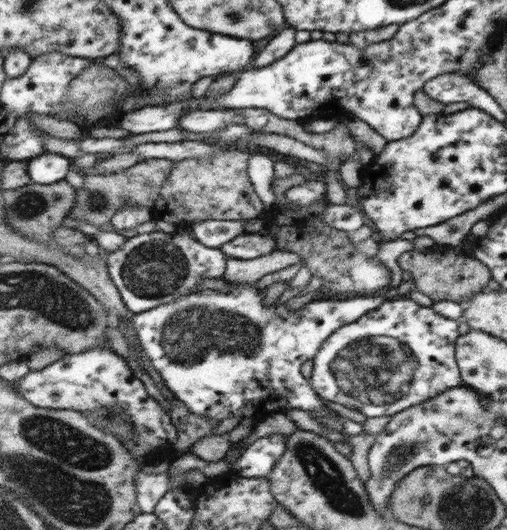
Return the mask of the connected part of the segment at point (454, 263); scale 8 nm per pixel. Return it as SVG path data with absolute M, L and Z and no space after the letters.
M413 249L403 253L397 262L403 271L410 273L416 290L437 301L466 304L475 293L487 290L484 287L487 287L491 279L490 270L479 259L471 255L422 253Z

